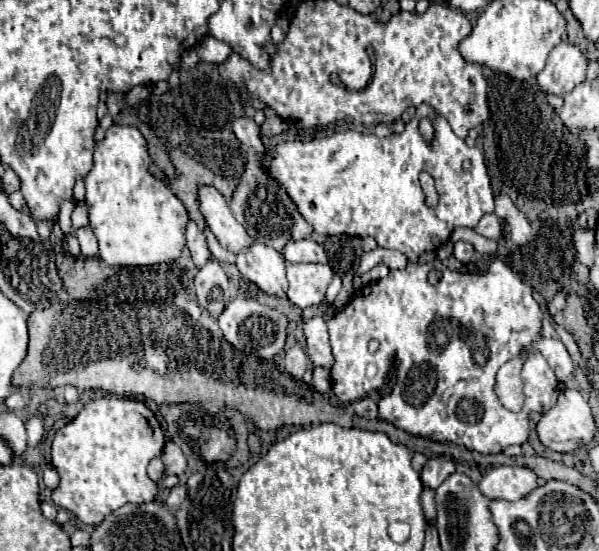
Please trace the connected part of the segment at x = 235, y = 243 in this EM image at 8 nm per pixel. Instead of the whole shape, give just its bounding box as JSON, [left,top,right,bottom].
[200,186,252,254]

